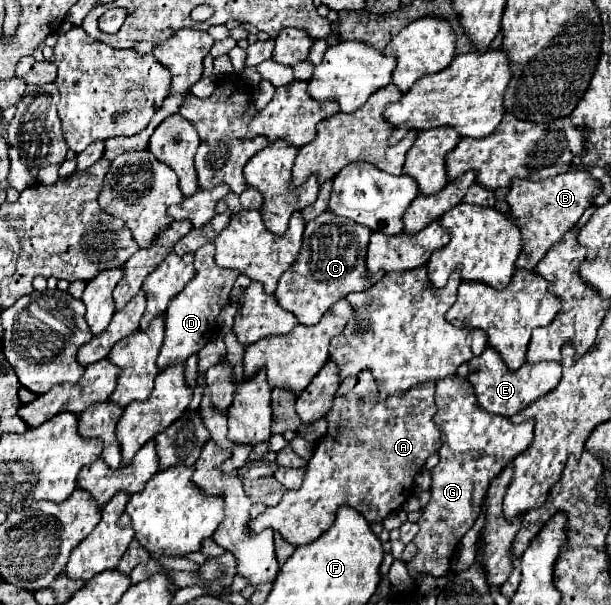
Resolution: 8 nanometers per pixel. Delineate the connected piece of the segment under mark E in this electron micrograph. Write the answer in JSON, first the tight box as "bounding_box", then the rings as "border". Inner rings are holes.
{"bounding_box":[467,346,563,416],"border":[[[487,346],[483,354],[479,354],[469,362],[467,380],[473,384],[477,400],[487,412],[493,412],[499,416],[513,416],[519,410],[523,410],[529,402],[537,400],[541,394],[547,394],[549,390],[553,390],[553,386],[557,386],[557,382],[561,380],[561,372],[563,372],[561,362],[553,362],[553,360],[525,362],[519,370],[509,370],[503,358],[497,354],[497,350]]]}

